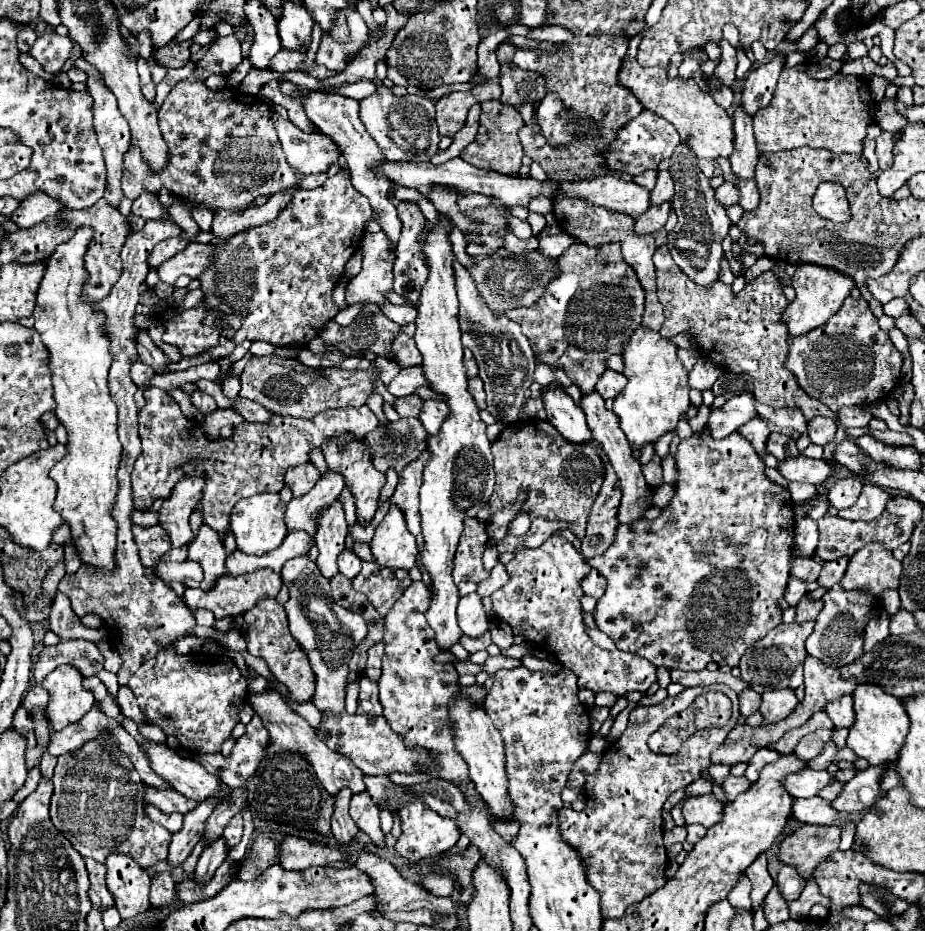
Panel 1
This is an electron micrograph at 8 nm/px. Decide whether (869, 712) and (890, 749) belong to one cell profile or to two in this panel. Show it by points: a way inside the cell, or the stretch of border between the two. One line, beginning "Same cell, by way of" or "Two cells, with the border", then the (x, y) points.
Same cell, by way of (881, 730)

